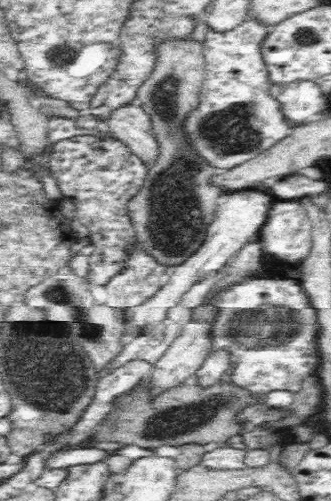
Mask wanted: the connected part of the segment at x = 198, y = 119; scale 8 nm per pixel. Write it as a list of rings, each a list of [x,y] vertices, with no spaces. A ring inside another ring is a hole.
[[[247,16],[241,25],[227,31],[227,33],[215,33],[207,29],[205,41],[202,42],[202,54],[206,59],[206,75],[202,83],[199,105],[189,111],[180,123],[180,129],[184,133],[184,141],[188,147],[217,169],[233,169],[242,163],[255,159],[257,155],[276,146],[291,131],[287,120],[281,113],[281,103],[276,99],[276,93],[272,89],[271,81],[262,60],[260,43],[267,35],[267,26]]]

